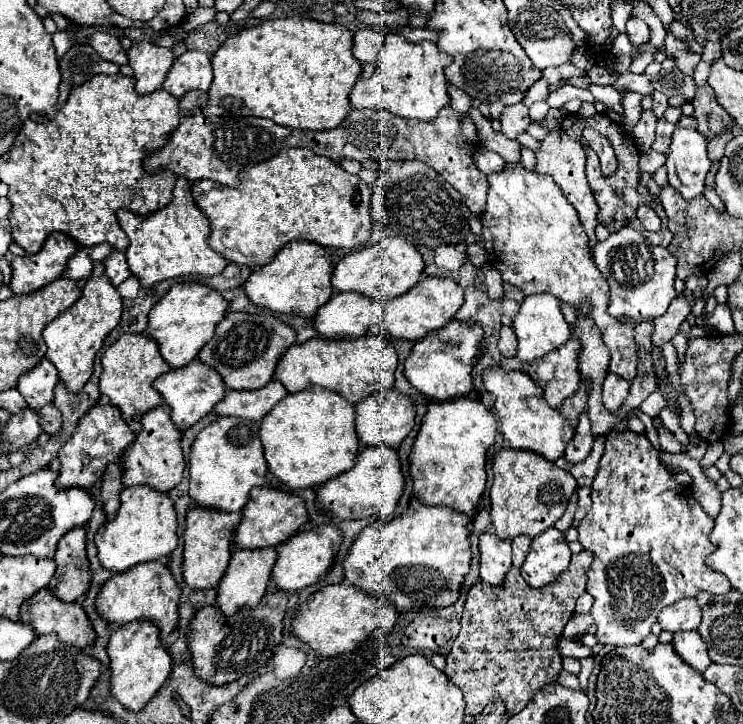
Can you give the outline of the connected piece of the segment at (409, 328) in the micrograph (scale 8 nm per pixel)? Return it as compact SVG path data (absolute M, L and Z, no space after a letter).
M425 276L423 280L419 280L419 284L415 288L411 288L403 296L397 296L387 302L381 324L395 338L419 340L419 338L427 336L429 332L443 328L443 324L447 324L453 318L453 314L461 308L463 300L465 300L463 288L453 278Z

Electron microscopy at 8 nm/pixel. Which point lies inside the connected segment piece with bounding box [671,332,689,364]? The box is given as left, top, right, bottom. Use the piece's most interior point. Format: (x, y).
(680, 341)

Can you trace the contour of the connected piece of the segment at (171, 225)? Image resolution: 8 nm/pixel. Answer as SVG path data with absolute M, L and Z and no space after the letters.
M177 178L173 200L159 212L147 216L135 216L133 212L127 210L117 212L117 222L121 224L123 232L129 236L129 248L125 252L129 260L129 268L145 288L161 280L169 280L185 274L215 276L221 274L223 268L227 266L227 260L209 246L209 234L211 234L209 220L197 208L189 188L191 188L189 180Z

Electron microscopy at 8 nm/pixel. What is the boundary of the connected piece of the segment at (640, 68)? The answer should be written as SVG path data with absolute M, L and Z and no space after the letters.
M640 53L633 59L629 70L635 74L642 74L646 67L653 61L653 58L654 56L652 53Z

